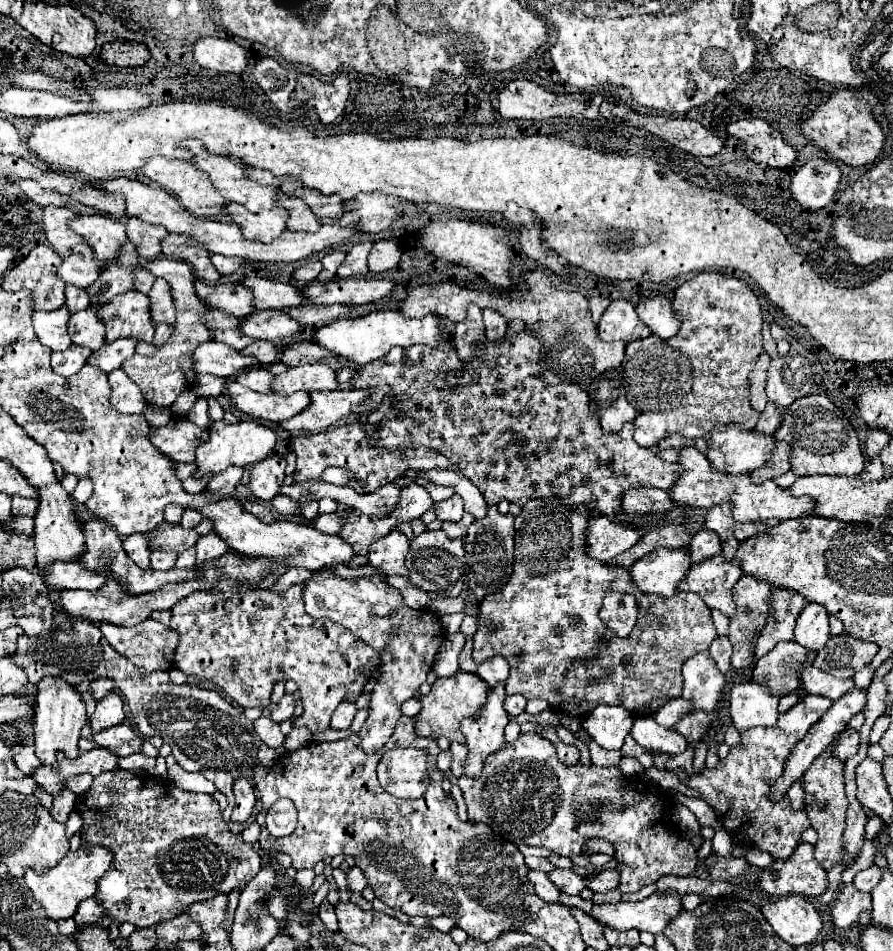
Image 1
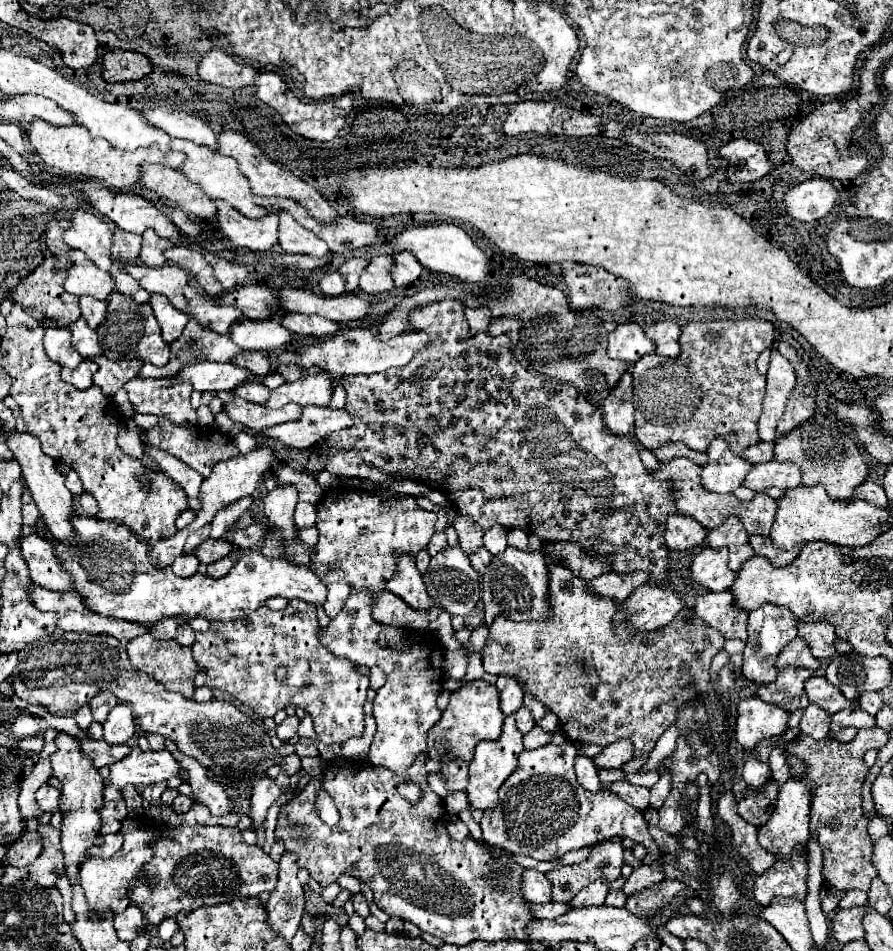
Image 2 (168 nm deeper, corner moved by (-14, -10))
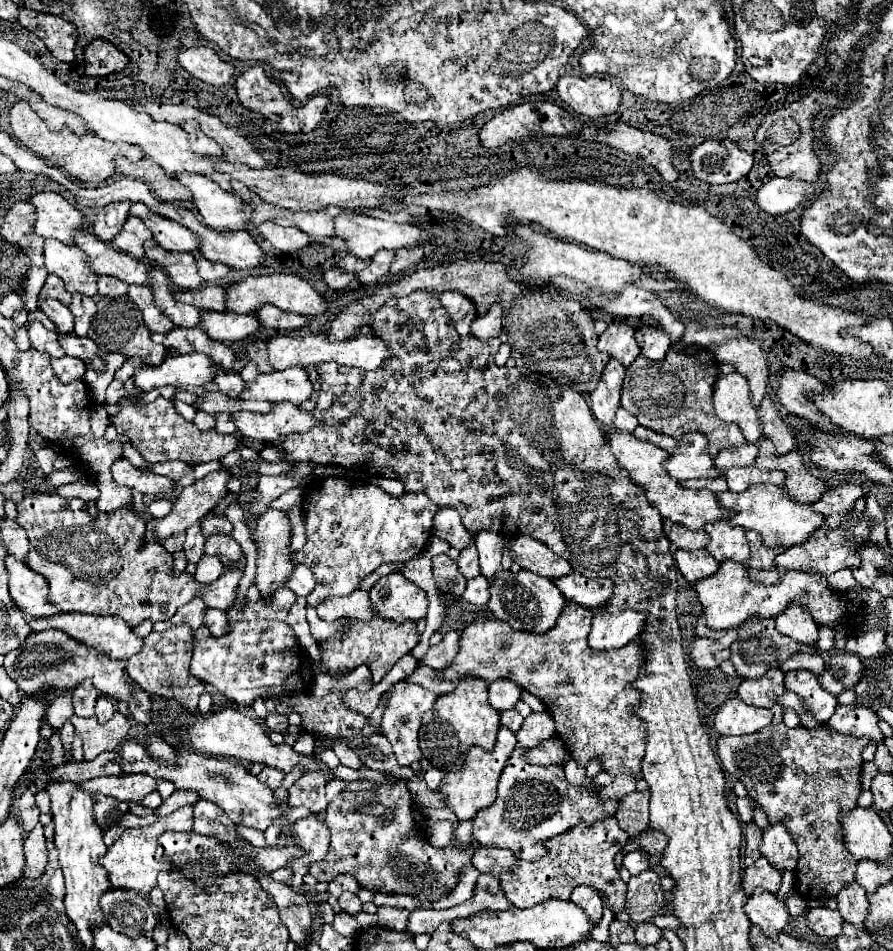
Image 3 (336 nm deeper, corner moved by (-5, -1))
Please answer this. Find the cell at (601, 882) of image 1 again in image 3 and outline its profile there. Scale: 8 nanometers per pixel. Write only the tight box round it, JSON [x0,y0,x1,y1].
[623,850,649,876]

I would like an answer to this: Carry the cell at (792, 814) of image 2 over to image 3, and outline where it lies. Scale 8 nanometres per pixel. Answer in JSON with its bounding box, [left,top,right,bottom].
[759,822,799,870]

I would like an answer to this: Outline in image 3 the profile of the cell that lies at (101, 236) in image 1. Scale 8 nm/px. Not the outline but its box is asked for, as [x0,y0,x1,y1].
[29,192,85,244]

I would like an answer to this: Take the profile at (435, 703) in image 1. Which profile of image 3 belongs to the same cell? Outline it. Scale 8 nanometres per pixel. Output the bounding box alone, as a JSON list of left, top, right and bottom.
[419,676,499,772]

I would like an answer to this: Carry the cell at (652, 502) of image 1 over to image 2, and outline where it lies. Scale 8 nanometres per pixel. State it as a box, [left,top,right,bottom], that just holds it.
[664,513,706,551]

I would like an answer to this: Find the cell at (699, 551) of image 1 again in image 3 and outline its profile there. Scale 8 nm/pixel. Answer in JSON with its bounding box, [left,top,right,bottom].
[675,548,719,582]

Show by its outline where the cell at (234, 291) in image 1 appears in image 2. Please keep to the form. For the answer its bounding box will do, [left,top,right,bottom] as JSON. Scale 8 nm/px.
[182,285,242,333]

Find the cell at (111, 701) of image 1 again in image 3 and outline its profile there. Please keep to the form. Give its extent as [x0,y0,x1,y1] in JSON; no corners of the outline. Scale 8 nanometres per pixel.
[95,696,115,722]

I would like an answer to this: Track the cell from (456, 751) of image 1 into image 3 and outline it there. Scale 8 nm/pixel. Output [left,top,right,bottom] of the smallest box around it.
[421,760,445,790]

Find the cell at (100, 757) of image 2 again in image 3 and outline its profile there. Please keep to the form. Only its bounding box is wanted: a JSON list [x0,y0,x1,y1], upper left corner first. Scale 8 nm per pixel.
[47,734,67,766]

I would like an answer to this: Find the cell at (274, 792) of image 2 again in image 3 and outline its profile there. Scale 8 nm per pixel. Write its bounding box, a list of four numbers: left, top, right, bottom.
[257,766,283,790]

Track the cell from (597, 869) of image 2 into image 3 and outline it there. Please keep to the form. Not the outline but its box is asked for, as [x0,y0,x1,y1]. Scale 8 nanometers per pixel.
[499,818,629,912]

